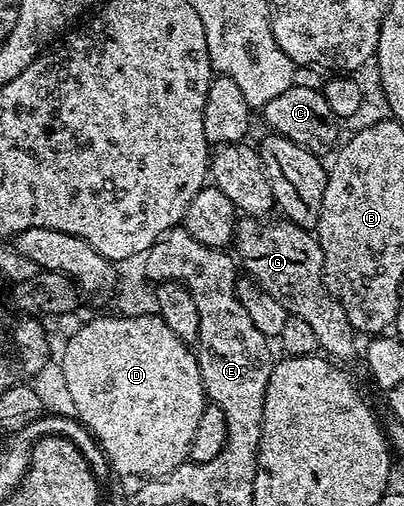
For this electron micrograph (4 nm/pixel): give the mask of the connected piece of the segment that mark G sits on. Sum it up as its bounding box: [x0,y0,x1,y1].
[235,216,359,362]

